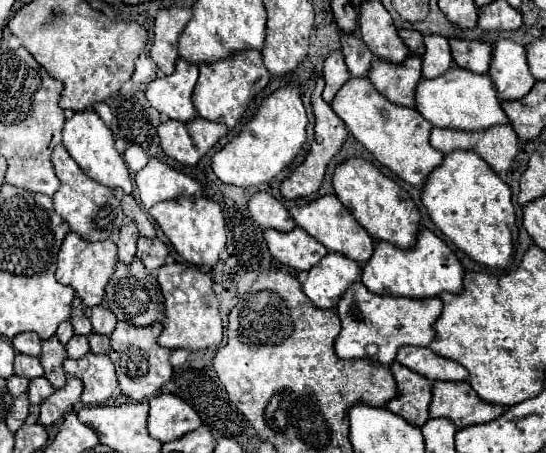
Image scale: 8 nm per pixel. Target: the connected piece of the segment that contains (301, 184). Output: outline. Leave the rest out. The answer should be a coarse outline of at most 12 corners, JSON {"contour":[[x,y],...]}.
{"contour":[[311,94],[315,140],[281,184],[285,198],[317,192],[329,160],[345,142],[343,120],[321,98]]}

